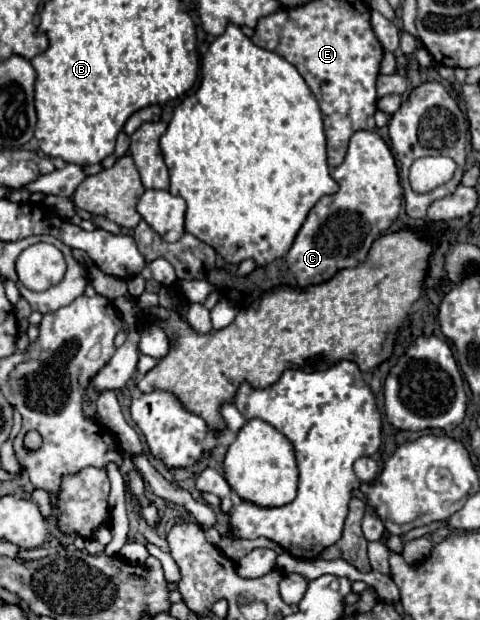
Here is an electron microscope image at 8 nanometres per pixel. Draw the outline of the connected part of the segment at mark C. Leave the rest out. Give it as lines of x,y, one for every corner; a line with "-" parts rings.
360,130
350,138
348,154
332,172
332,178
340,186
338,192
316,202
286,254
286,264
300,288
326,282
338,270
364,262
372,242
380,238
400,214
402,188
398,170
390,148
376,132

